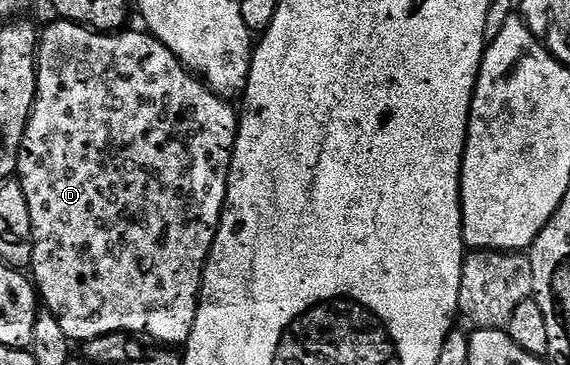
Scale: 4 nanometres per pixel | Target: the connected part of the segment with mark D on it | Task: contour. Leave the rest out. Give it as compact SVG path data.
M55 21L40 30L40 45L36 48L36 99L16 165L22 192L26 192L26 204L30 204L30 224L34 228L34 256L30 267L34 285L43 305L44 302L48 305L45 306L47 313L62 324L62 332L66 332L73 343L83 344L98 336L123 332L129 336L143 336L168 348L179 347L187 343L194 328L200 288L204 285L204 266L208 263L208 253L212 251L228 195L228 169L232 166L232 149L236 147L238 129L237 111L232 111L231 101L218 97L192 71L185 70L174 52L153 34L139 34L131 28L123 32L97 32L79 22Z

